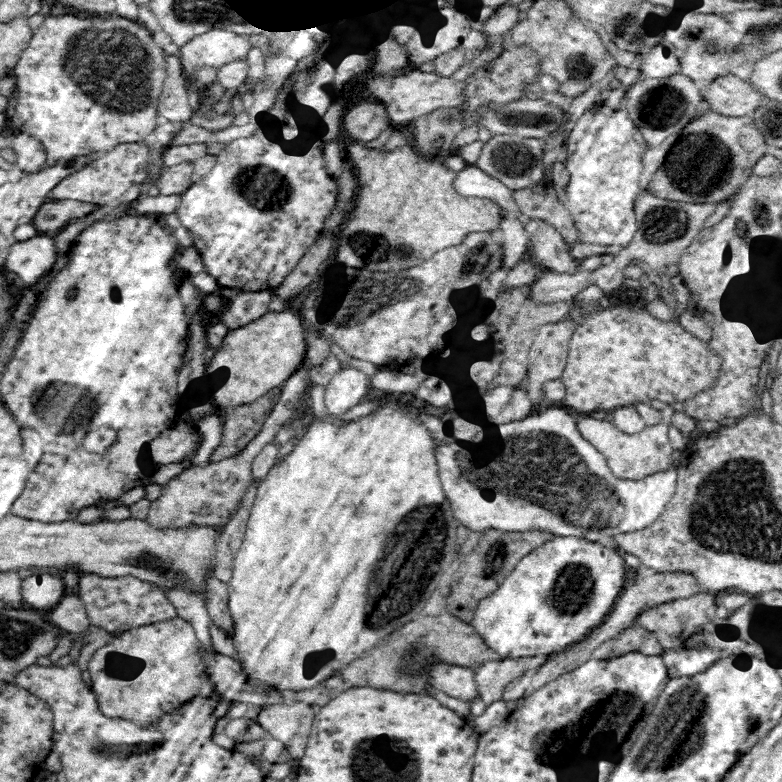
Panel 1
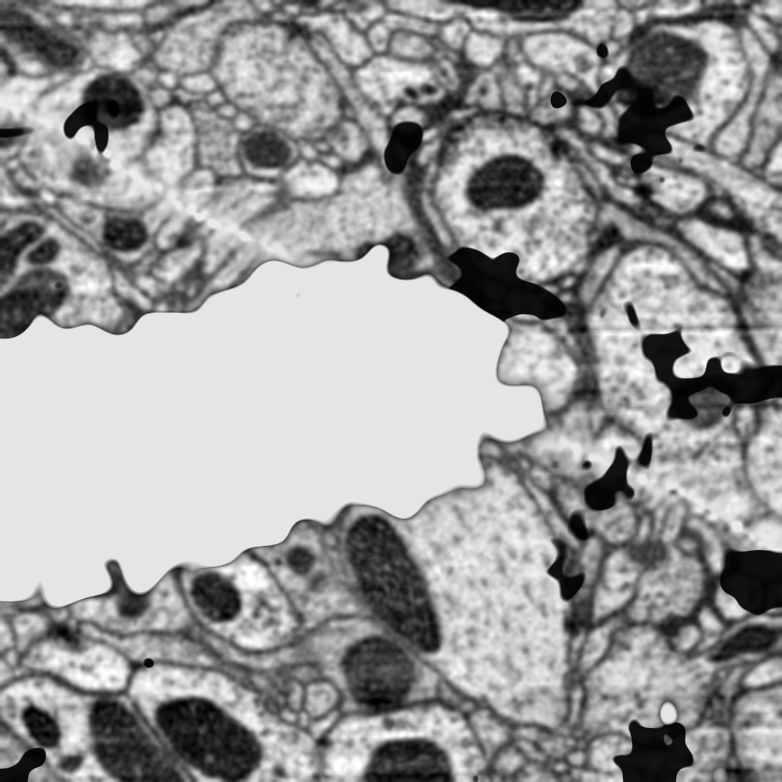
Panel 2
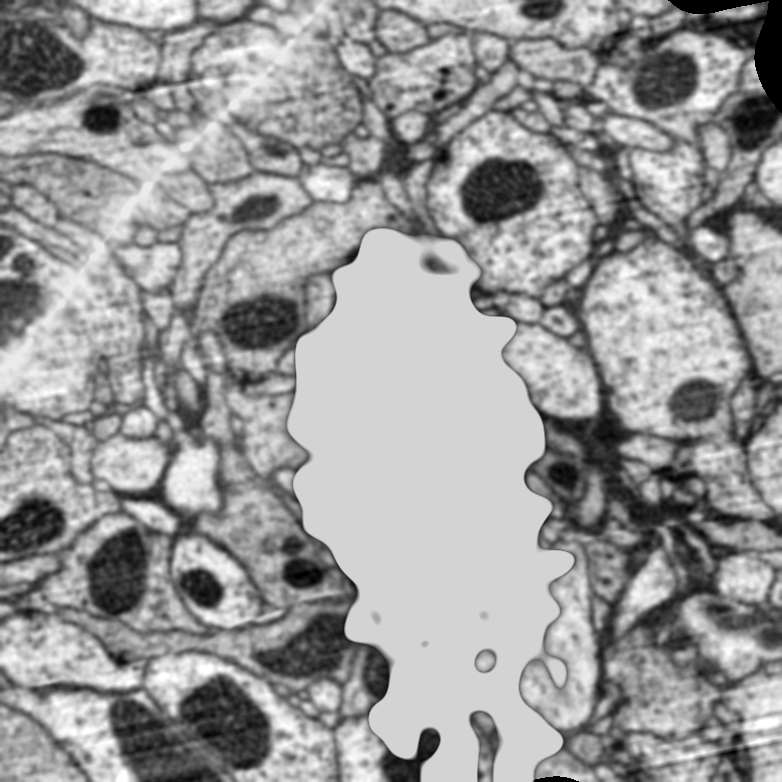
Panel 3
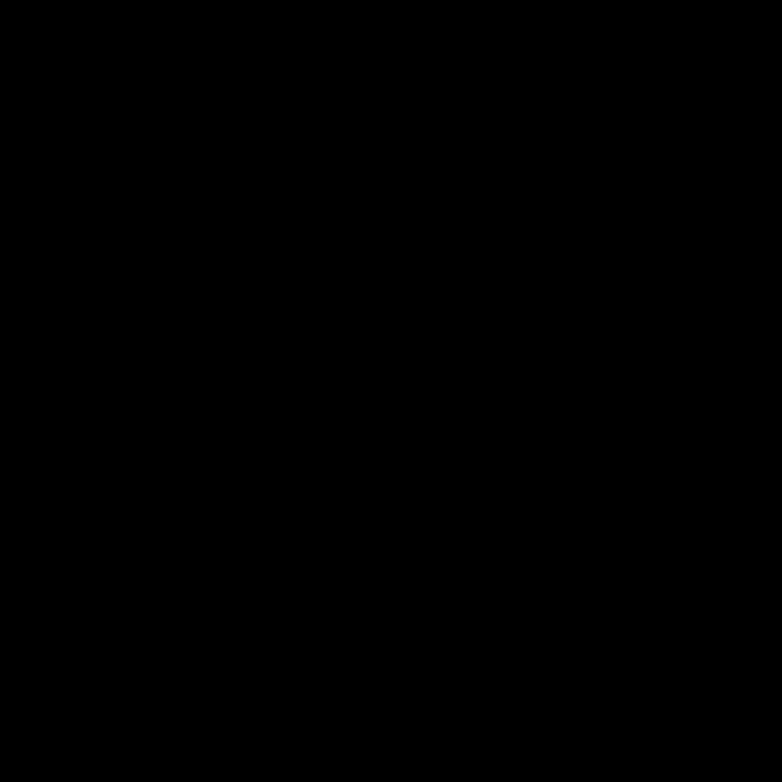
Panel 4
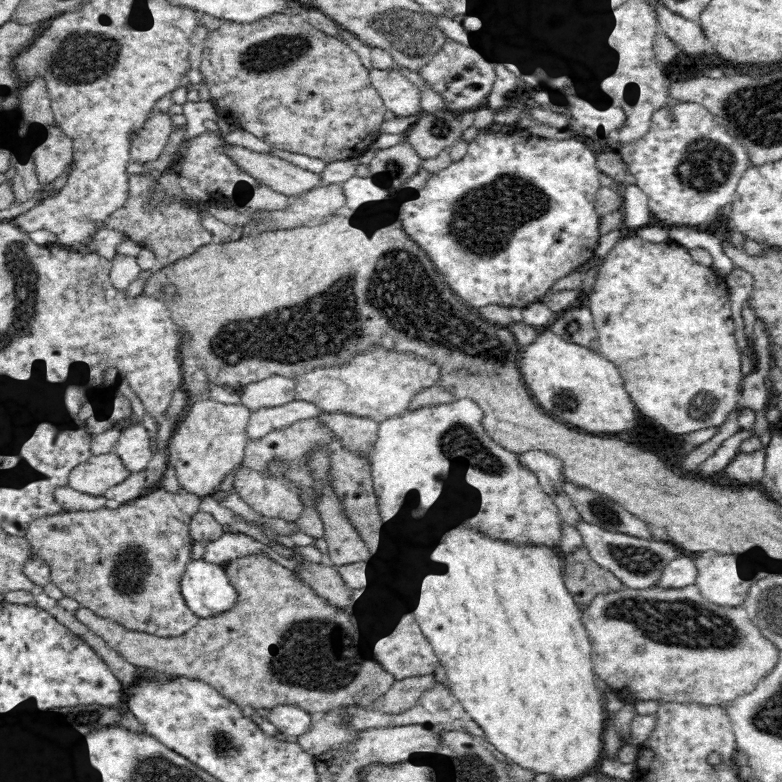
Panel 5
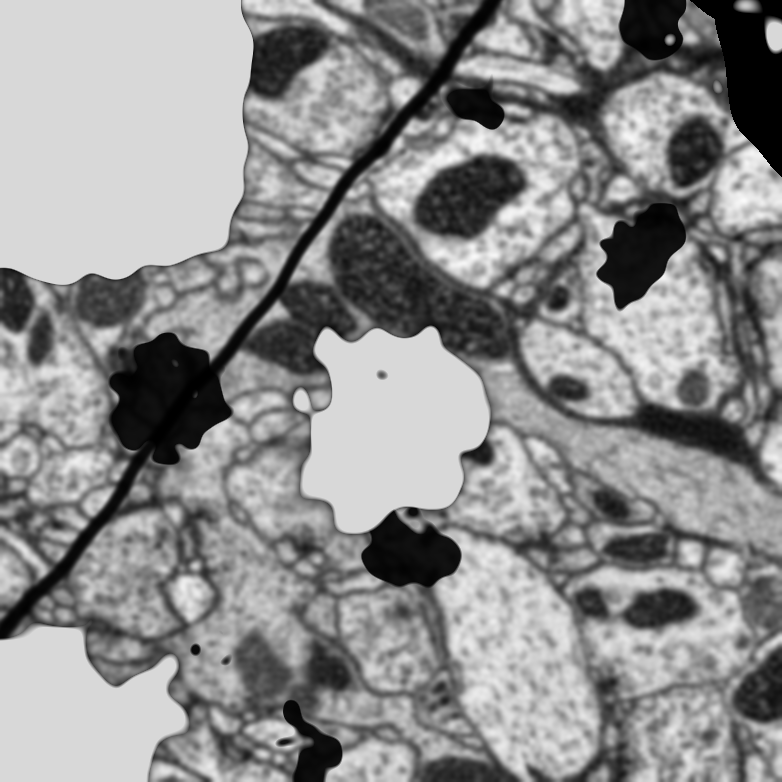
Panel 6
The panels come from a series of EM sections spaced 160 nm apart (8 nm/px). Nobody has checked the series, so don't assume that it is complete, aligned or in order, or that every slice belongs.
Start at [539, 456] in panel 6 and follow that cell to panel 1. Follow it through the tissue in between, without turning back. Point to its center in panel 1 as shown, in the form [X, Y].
[536, 474]

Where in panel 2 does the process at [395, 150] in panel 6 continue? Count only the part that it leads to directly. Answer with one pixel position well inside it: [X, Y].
[348, 139]

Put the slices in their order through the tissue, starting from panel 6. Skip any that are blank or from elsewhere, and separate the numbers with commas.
6, 5, 3, 2, 1

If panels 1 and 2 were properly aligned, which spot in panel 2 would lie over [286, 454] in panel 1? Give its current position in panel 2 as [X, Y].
[504, 458]

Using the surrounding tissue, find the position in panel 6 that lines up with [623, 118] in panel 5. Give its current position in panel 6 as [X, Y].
[602, 93]

